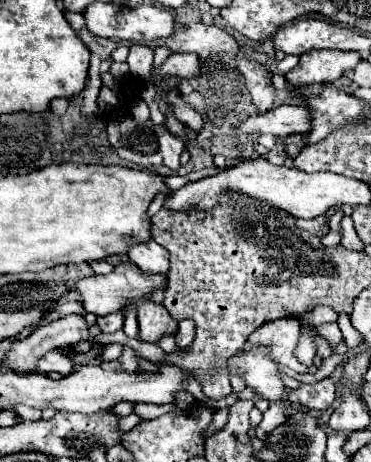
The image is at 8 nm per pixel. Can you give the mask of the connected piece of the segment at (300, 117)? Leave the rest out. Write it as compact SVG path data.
M281 105L261 115L251 115L247 121L239 125L239 129L247 135L271 133L275 137L289 135L307 135L313 127L313 115L307 107Z

